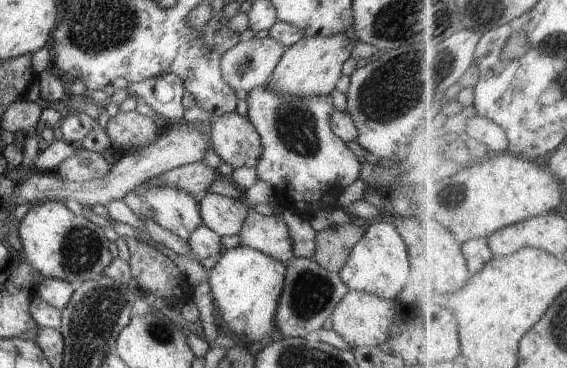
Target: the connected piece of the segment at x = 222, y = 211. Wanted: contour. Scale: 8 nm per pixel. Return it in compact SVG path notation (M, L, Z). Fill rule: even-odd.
M207 193L200 200L202 224L221 236L238 234L248 215L248 208L243 200Z

